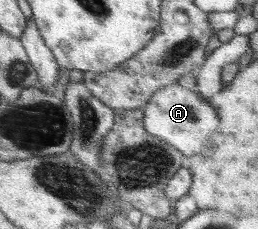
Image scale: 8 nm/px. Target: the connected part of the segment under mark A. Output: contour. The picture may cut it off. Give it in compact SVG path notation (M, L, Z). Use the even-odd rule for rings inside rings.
M174 82L156 91L143 108L144 126L151 135L166 141L171 147L182 153L185 158L200 153L206 147L206 141L212 137L216 129L220 129L218 113L212 102L200 96L188 86L183 87Z

